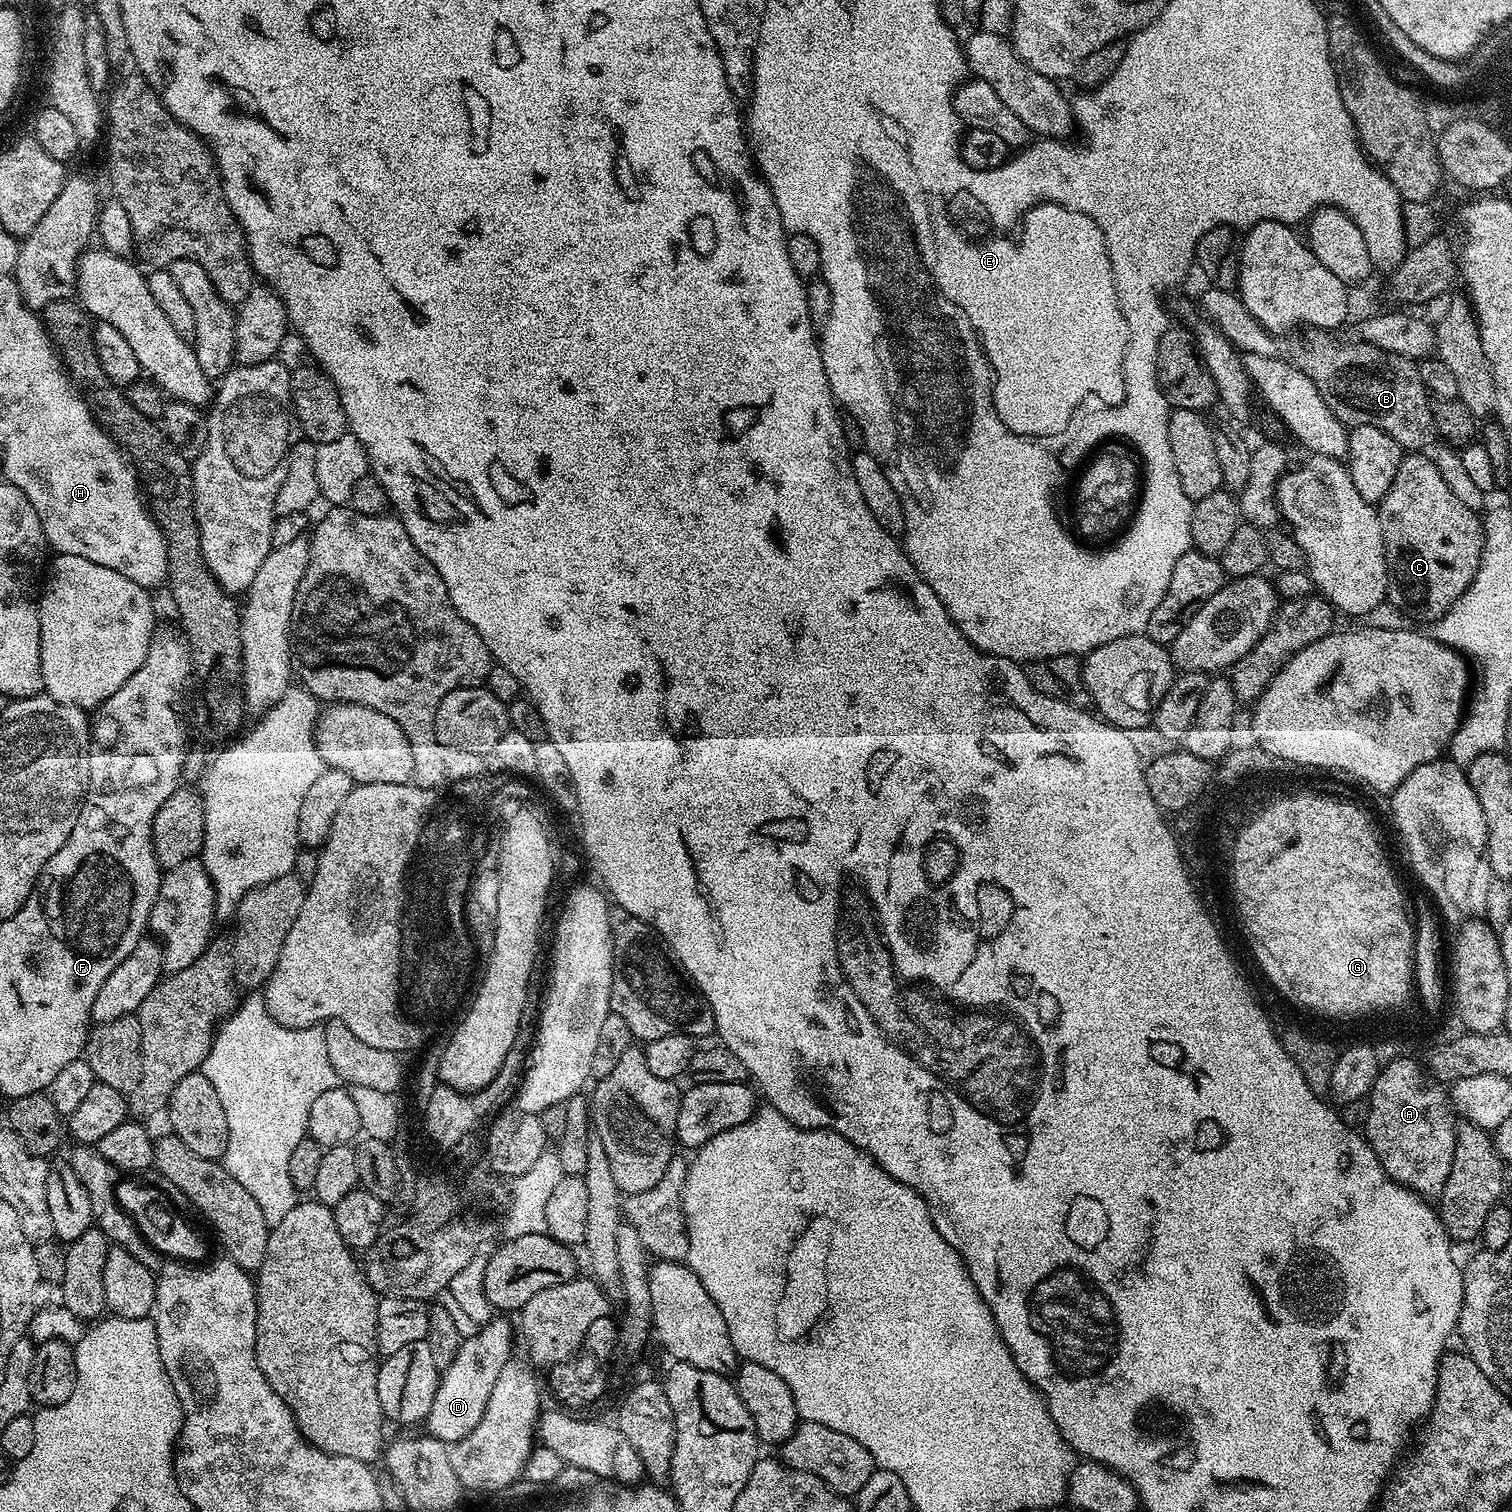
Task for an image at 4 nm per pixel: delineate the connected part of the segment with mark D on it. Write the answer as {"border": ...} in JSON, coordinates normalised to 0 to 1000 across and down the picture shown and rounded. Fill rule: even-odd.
{"border":[[[326,872],[322,876],[315,878],[313,884],[306,884],[304,892],[302,893],[296,904],[291,908],[291,916],[287,922],[287,930],[284,930],[284,935],[282,940],[282,949],[290,951],[298,956],[311,948],[311,946],[313,946],[313,943],[316,942],[321,933],[321,929],[324,925],[324,922],[326,921],[327,914],[329,913],[332,903],[334,903],[339,897],[339,878],[335,874],[330,873],[330,872]]]}

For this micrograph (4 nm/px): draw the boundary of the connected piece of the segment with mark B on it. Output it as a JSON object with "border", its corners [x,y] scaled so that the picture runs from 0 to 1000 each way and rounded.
{"border":[[[868,218],[864,222],[865,249],[872,255],[877,269],[890,282],[911,282],[930,299],[940,299],[949,293],[951,286],[948,267],[938,249],[937,239],[901,226],[897,227],[897,233],[894,233],[893,228],[886,228],[878,218]]]}

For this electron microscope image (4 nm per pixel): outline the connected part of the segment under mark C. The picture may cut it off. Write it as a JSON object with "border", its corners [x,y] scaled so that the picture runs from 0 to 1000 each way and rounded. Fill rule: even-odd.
{"border":[[[944,300],[929,301],[911,338],[918,368],[917,399],[933,409],[952,410],[974,387],[979,376],[981,366],[979,342],[962,329]]]}

